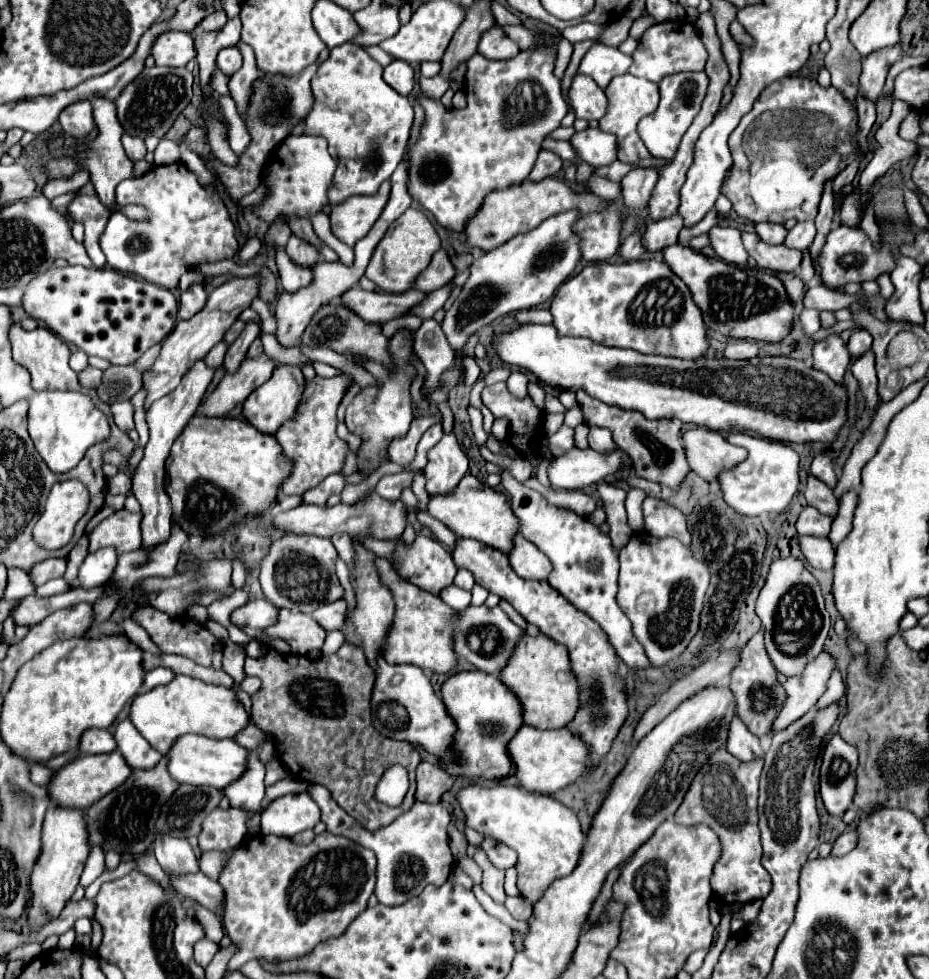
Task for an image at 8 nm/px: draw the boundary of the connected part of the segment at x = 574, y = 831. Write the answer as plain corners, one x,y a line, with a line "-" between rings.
470,784
456,792
456,800
464,812
464,822
468,828
480,832
486,838
496,838
496,842
508,844
516,850
518,890
532,904
552,880
570,874
576,866
584,844
584,832
576,814
556,798
532,794
508,784
498,784
492,788

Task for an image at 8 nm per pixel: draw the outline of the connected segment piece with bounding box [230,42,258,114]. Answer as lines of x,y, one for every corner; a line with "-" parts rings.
240,42
238,48
244,56
244,66
230,78
230,94
236,102
238,114
244,114
248,108
248,100
252,100
252,84
258,78
258,68
256,68
256,58
252,48
244,42

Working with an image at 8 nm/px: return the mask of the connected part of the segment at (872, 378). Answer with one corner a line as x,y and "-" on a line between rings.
872,350
862,354
854,362
852,374
854,374
854,378
860,384
860,392
862,392
864,400
866,400
866,410
874,412
876,406
878,406
878,394
876,394
878,376
876,376
876,370
874,370
874,354
872,354

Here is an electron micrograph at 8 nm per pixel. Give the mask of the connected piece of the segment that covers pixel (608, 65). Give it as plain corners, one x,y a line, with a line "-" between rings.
594,44
580,62
578,74
586,74
594,78
600,88
606,88
610,80
618,74
626,74
632,64
632,58
622,54
618,48
610,48
606,44

